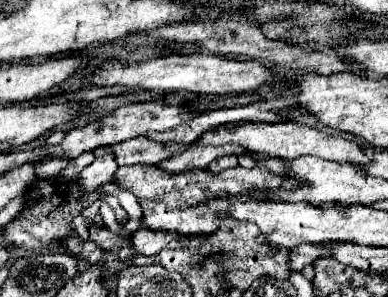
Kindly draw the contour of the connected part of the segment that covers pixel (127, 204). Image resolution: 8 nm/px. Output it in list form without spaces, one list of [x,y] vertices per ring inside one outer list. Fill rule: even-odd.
[[[112,183],[100,186],[100,190],[120,198],[120,204],[127,212],[129,219],[123,225],[124,228],[136,232],[142,227],[142,223],[140,223],[140,219],[142,219],[142,208],[132,193],[124,191]]]

